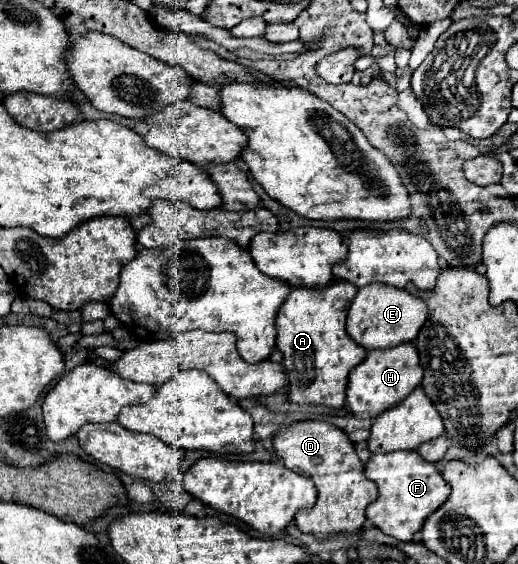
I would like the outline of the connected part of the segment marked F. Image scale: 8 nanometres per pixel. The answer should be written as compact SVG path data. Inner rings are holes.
M388 452L388 454L372 454L364 468L366 478L378 484L380 496L366 510L368 520L380 528L384 534L396 538L398 542L412 542L414 534L422 530L424 520L448 500L450 484L442 478L442 472L436 464L426 462L418 452Z

